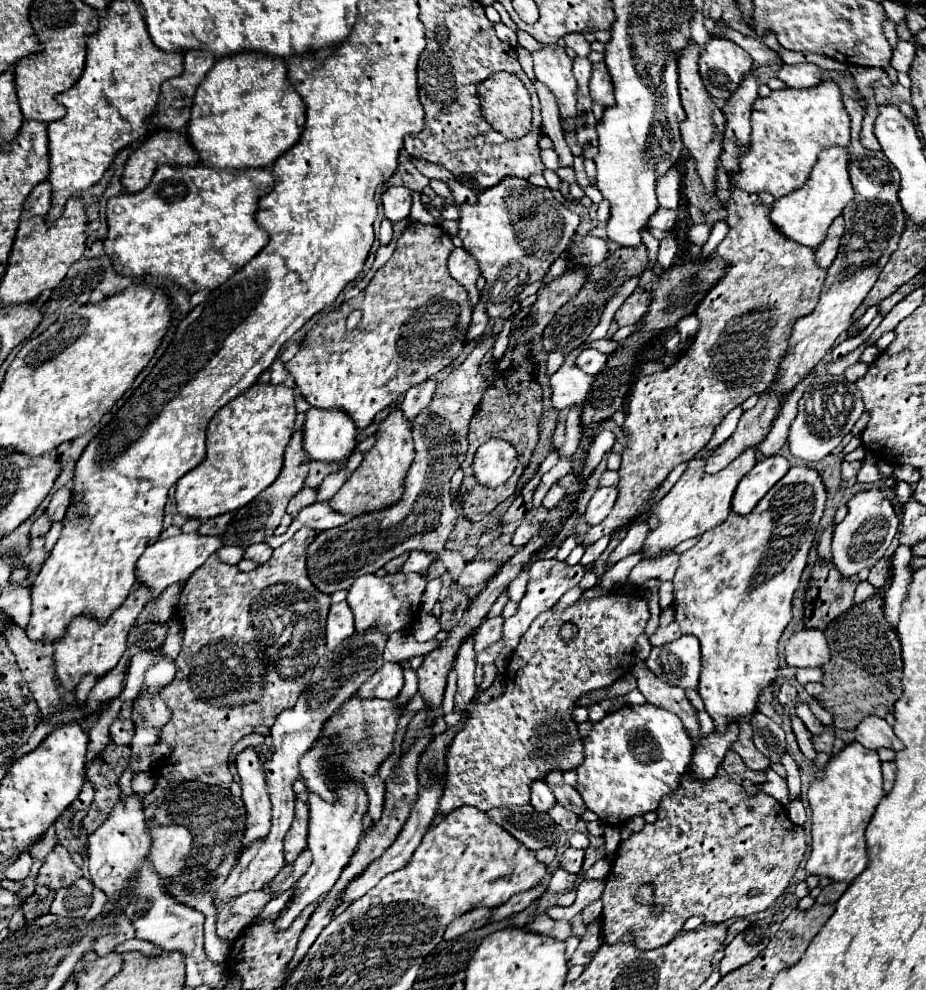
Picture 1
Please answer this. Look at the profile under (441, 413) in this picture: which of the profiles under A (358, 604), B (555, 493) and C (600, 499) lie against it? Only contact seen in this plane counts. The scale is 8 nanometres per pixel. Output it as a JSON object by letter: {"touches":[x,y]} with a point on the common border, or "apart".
{"A":{"touches":[360,576]},"B":"apart","C":"apart"}

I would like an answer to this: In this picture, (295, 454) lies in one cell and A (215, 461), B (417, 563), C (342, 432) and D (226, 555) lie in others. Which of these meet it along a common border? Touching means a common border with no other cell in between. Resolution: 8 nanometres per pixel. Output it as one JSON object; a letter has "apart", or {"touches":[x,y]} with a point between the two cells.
{"A":{"touches":[280,471]},"B":"apart","C":{"touches":[303,439]},"D":{"touches":[236,545]}}

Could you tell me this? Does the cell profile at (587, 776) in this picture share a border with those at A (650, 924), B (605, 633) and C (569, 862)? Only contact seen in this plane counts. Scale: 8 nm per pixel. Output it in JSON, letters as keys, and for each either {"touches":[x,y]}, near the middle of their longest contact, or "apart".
{"A":{"touches":[673,792]},"B":{"touches":[583,754]},"C":"apart"}

